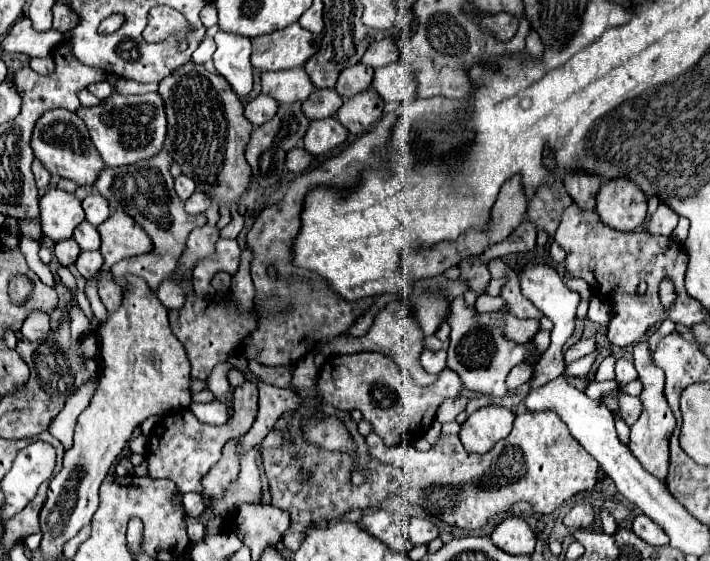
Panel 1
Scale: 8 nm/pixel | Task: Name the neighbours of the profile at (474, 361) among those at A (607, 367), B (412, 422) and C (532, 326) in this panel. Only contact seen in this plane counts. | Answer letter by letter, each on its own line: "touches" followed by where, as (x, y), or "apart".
A: apart
B: touches (457, 375)
C: touches (509, 338)

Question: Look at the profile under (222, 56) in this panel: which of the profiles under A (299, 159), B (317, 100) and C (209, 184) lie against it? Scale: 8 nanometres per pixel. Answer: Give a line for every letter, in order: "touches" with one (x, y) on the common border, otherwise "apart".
A: apart
B: apart
C: touches (230, 85)

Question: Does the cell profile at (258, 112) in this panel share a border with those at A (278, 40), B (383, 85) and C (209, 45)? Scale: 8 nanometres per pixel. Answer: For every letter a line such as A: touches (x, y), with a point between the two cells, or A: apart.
A: apart
B: apart
C: apart

